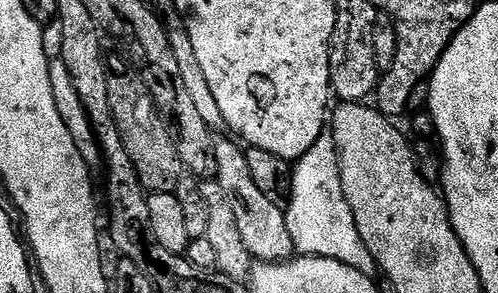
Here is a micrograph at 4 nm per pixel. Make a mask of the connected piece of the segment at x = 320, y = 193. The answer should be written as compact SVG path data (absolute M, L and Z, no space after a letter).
M323 130L320 138L312 142L312 150L308 150L308 154L301 156L293 165L290 198L284 211L288 234L292 234L297 255L332 258L336 262L344 262L344 266L352 266L352 270L360 270L360 274L365 276L375 275L372 254L368 246L364 246L360 230L356 230L356 218L352 218L352 206L348 206L348 198L344 198L333 132Z

